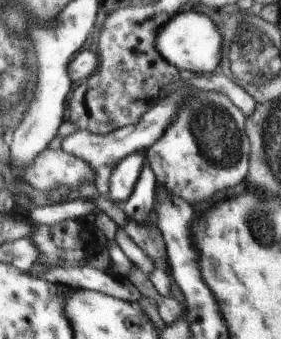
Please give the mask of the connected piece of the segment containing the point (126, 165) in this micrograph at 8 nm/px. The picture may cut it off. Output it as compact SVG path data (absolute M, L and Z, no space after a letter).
M133 153L117 165L111 179L110 197L117 203L127 203L133 196L149 154Z

